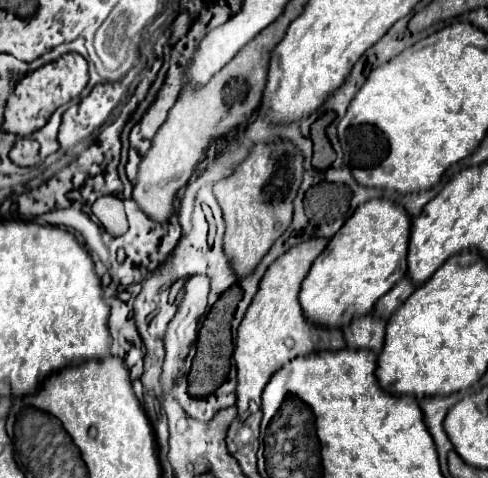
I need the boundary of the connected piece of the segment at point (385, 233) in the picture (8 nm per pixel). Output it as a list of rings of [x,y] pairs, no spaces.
[[[369,200],[367,204],[359,206],[351,216],[351,220],[347,220],[347,224],[343,224],[343,228],[331,238],[331,242],[315,260],[315,264],[311,266],[311,272],[301,284],[299,302],[307,320],[319,326],[345,328],[351,320],[369,314],[375,302],[381,296],[385,296],[407,272],[409,228],[411,228],[411,220],[405,214],[405,210],[389,200]]]

